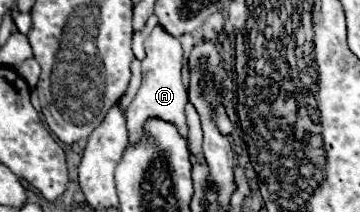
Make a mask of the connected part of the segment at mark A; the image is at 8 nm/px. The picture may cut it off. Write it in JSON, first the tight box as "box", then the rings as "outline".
{"box":[125,25,189,145],"outline":[[[157,25],[151,35],[145,39],[145,53],[147,57],[143,59],[143,83],[141,83],[141,89],[137,91],[133,103],[129,105],[125,117],[127,117],[127,129],[129,129],[129,143],[131,145],[137,145],[143,137],[145,137],[145,123],[149,119],[163,119],[171,125],[177,127],[179,135],[183,139],[189,139],[189,127],[187,127],[187,119],[185,119],[185,105],[187,105],[187,91],[185,91],[185,85],[183,85],[183,79],[181,79],[181,67],[183,67],[183,49],[181,49],[181,43],[179,39],[173,39],[171,35],[165,35],[165,31],[161,31],[161,25]]]}

